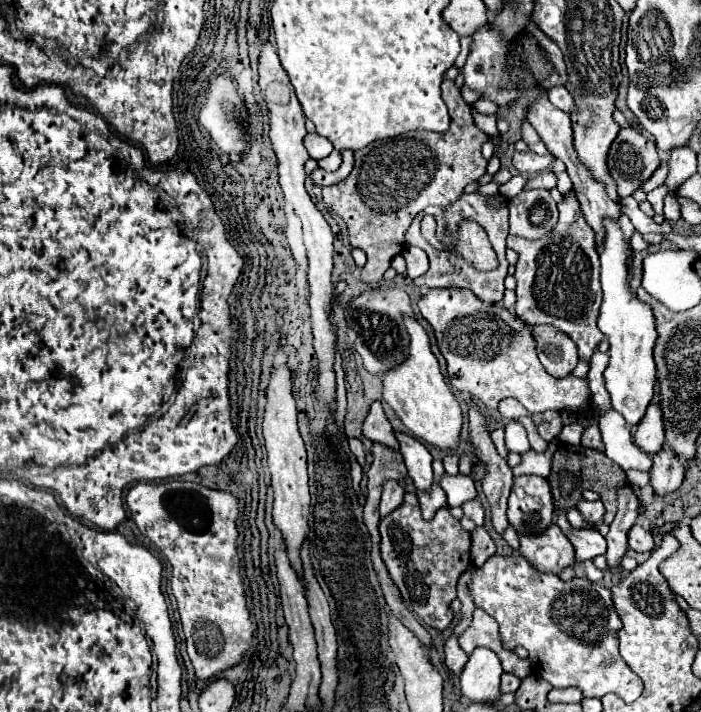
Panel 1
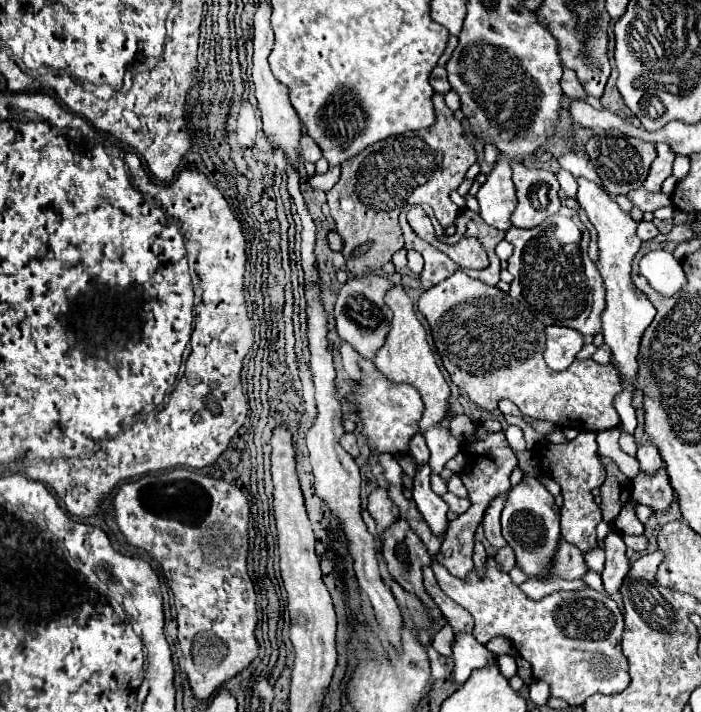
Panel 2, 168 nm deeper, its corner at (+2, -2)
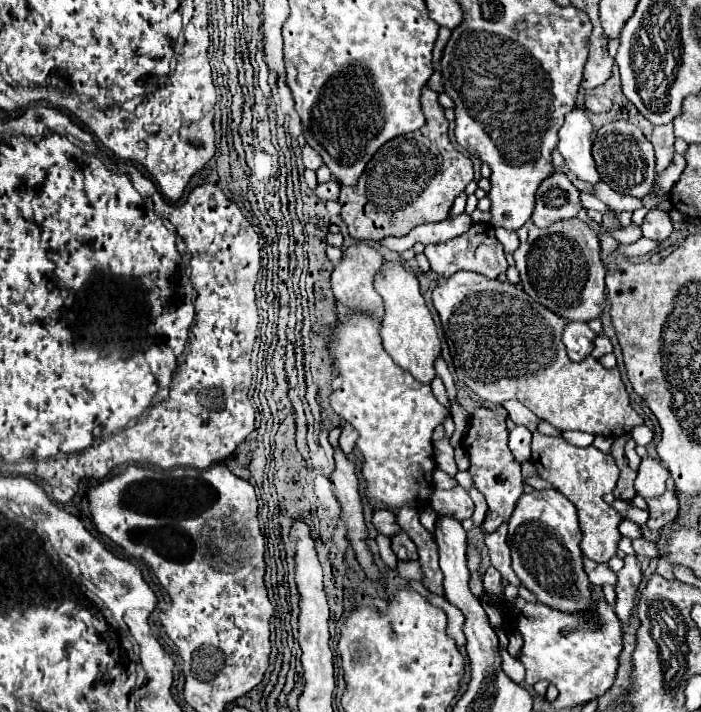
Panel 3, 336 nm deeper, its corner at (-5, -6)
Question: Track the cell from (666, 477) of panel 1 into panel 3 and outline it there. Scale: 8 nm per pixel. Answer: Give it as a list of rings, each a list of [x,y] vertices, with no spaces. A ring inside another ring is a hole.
[[[666,490],[658,498],[648,498],[648,512],[650,520],[646,522],[650,530],[660,530],[664,524],[672,522],[678,516],[678,498],[674,490]]]

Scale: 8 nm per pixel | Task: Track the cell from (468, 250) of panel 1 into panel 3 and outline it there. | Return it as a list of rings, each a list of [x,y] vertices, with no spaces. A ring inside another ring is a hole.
[[[424,88],[422,90],[422,110],[426,114],[426,124],[406,136],[398,136],[390,142],[386,142],[374,158],[366,164],[366,170],[362,172],[360,180],[354,186],[342,186],[338,202],[342,204],[342,220],[348,226],[350,238],[356,242],[376,242],[386,236],[406,236],[414,226],[422,222],[442,222],[450,216],[450,208],[454,204],[454,198],[464,192],[466,184],[474,180],[474,168],[472,160],[458,152],[448,138],[448,120],[444,116],[444,108],[438,102],[438,92]]]

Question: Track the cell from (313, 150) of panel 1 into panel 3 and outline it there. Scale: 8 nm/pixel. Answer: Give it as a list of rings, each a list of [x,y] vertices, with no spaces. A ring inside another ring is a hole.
[[[304,146],[302,148],[302,162],[304,162],[304,166],[306,168],[310,168],[310,170],[318,170],[320,166],[322,166],[322,156],[312,148],[312,146]]]

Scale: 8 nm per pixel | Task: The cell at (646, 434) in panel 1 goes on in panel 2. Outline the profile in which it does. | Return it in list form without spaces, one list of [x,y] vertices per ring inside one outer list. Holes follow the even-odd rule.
[[[649,442],[643,448],[637,450],[635,458],[639,460],[641,472],[645,472],[645,474],[655,474],[657,470],[663,468],[663,460],[659,456],[659,450],[653,444],[649,444]]]

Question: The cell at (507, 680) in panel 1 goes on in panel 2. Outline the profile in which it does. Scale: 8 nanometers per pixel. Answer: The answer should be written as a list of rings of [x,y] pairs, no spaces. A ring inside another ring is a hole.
[[[501,654],[501,656],[497,656],[497,664],[499,664],[499,670],[501,670],[501,674],[505,674],[505,678],[511,678],[511,676],[517,672],[515,658],[513,658],[513,656]]]

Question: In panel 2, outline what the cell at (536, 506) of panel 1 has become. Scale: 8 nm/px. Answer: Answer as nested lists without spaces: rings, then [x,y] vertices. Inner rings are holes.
[[[523,476],[523,480],[507,492],[505,508],[501,514],[503,538],[515,552],[517,566],[531,578],[547,578],[555,550],[559,548],[559,506],[551,492],[533,476]]]

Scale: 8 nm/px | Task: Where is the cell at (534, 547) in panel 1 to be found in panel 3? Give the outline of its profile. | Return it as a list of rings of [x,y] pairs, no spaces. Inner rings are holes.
[[[584,556],[584,570],[590,578],[592,584],[614,584],[616,582],[616,574],[608,568],[608,564],[598,564],[598,562],[590,562],[590,558]]]

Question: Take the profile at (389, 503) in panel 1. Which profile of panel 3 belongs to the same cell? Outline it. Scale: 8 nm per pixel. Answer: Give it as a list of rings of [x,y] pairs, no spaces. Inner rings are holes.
[[[380,508],[374,512],[374,518],[372,518],[372,524],[376,526],[376,530],[384,536],[394,536],[400,532],[400,526],[396,522],[396,514],[388,508]]]

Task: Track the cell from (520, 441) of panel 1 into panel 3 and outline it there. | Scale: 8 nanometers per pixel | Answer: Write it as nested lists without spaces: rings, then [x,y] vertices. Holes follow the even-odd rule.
[[[516,426],[510,432],[510,450],[518,462],[530,460],[530,442],[532,442],[532,434],[526,426]]]

